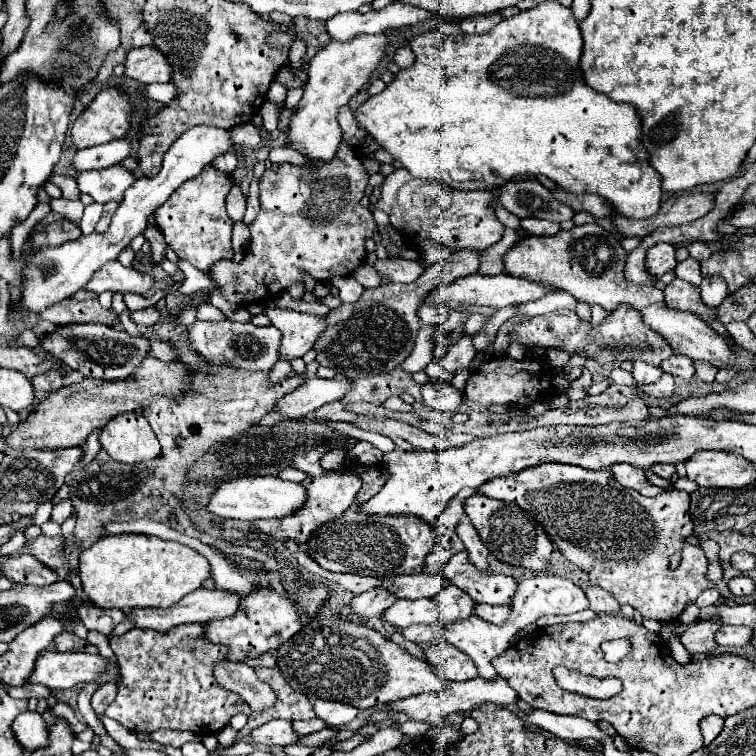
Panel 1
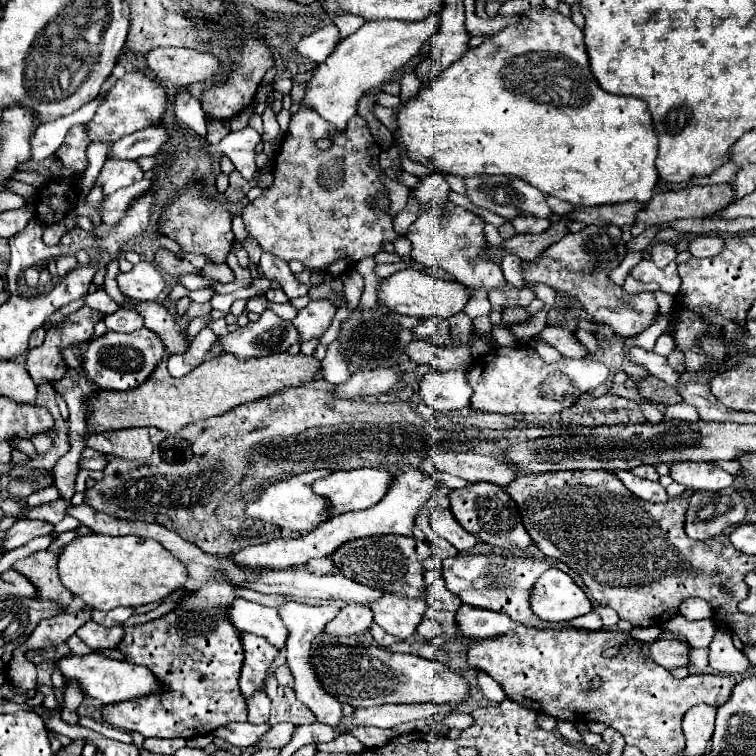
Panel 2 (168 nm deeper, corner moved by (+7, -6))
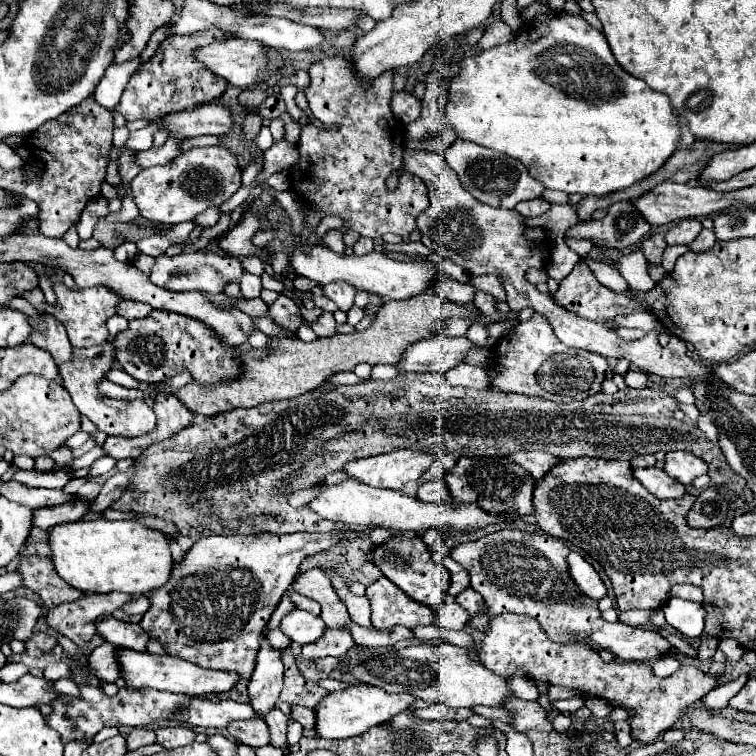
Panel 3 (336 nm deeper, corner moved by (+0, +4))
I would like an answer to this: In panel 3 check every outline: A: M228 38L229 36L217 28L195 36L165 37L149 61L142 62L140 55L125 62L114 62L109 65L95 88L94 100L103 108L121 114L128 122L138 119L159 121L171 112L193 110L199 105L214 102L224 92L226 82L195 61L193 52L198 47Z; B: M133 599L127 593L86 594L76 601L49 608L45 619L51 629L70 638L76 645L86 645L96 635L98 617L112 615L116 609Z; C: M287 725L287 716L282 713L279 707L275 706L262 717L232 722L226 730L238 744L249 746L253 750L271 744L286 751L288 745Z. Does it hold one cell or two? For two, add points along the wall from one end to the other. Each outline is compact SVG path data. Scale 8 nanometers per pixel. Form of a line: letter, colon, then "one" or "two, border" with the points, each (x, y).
A: two, border (142, 62), (120, 94), (114, 111)
B: one
C: two, border (262, 717), (262, 720), (269, 729), (270, 743)

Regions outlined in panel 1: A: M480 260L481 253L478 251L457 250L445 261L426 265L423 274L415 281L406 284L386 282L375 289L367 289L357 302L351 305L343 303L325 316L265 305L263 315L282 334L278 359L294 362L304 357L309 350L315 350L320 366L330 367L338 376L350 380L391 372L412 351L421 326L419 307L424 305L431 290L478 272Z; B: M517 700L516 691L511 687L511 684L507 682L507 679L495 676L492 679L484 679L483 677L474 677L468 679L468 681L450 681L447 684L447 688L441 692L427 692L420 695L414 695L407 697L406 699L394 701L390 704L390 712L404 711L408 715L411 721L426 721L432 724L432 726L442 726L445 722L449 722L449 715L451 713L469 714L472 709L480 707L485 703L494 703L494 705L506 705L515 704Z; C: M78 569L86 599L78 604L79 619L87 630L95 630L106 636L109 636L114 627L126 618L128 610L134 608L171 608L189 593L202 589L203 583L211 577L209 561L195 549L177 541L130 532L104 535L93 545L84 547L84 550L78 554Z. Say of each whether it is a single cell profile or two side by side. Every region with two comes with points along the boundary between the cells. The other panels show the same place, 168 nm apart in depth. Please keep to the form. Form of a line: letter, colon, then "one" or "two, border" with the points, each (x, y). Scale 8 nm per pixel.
A: two, border (323, 316), (322, 319), (325, 325), (314, 340), (312, 349)
B: one
C: two, border (86, 600), (99, 607), (121, 608), (125, 612)

